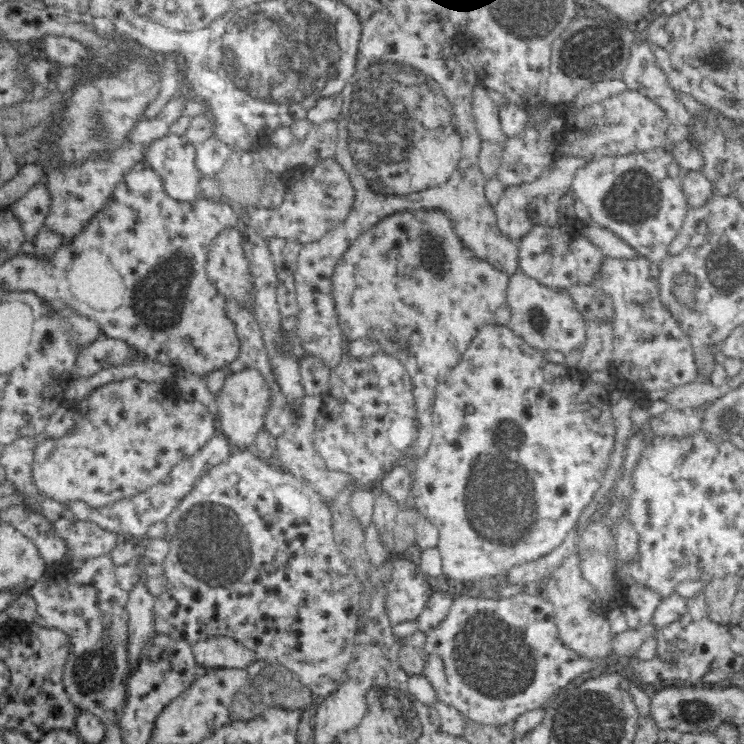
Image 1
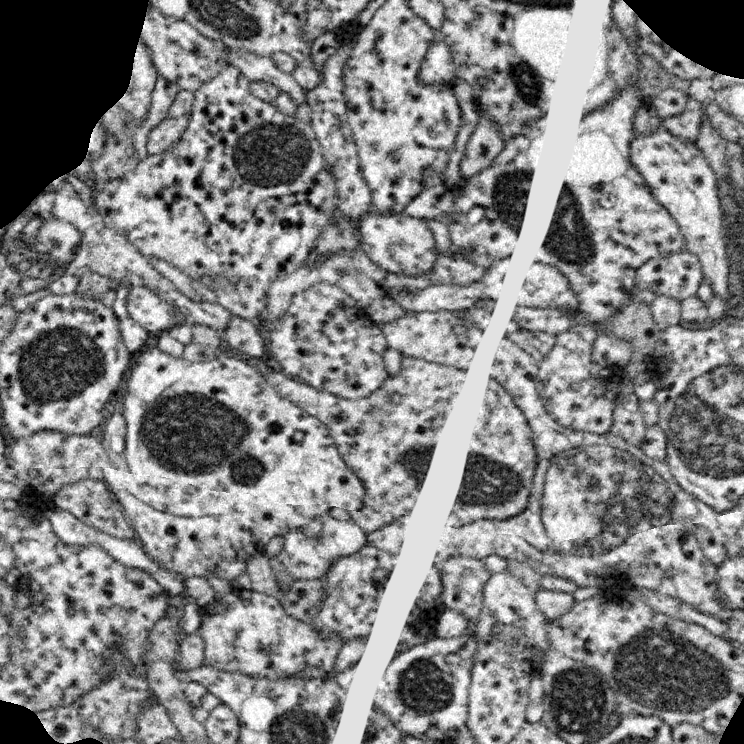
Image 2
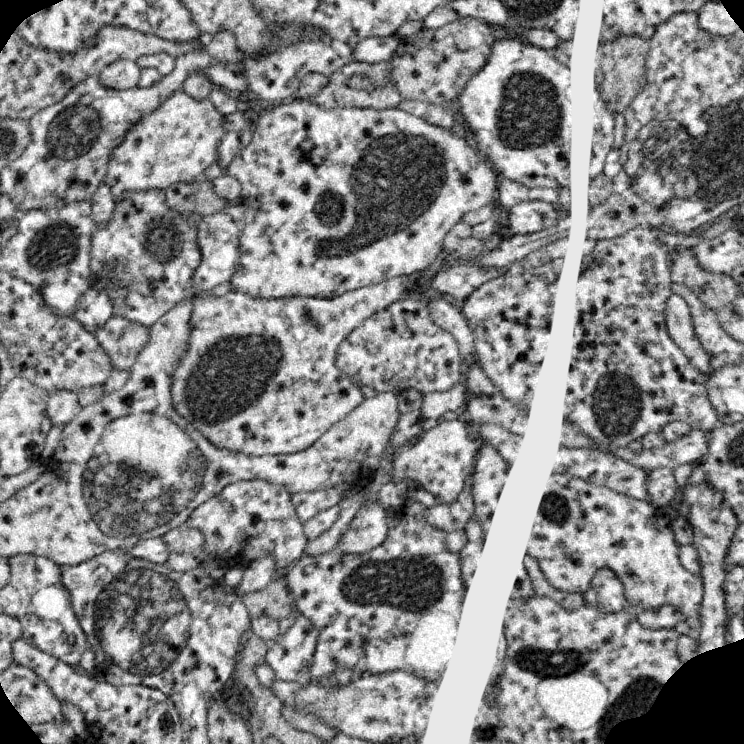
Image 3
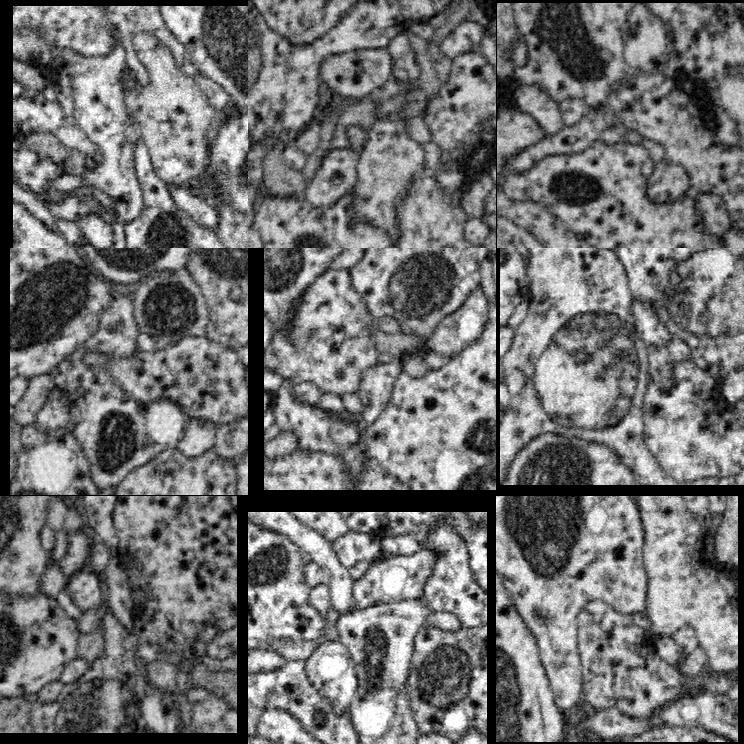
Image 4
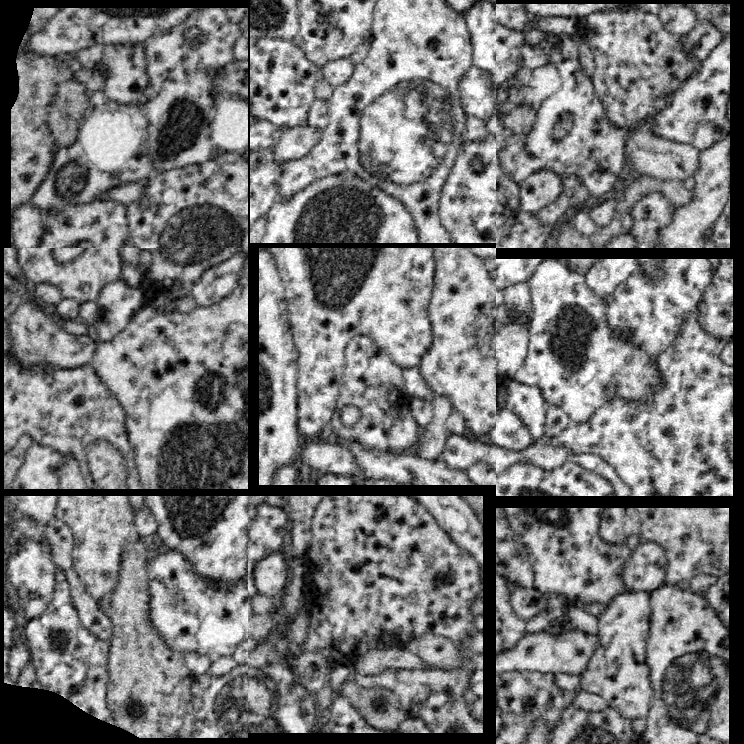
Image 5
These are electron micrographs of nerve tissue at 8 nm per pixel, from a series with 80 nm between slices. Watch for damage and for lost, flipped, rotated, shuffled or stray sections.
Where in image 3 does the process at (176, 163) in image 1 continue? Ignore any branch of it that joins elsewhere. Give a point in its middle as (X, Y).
(288, 655)

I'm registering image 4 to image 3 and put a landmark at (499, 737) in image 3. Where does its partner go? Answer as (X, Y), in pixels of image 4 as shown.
(732, 14)

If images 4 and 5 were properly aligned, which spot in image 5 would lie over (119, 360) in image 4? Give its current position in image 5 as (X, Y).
(207, 55)

